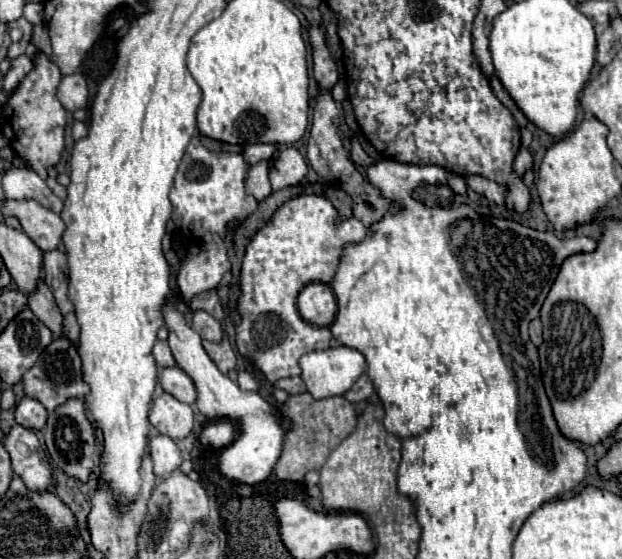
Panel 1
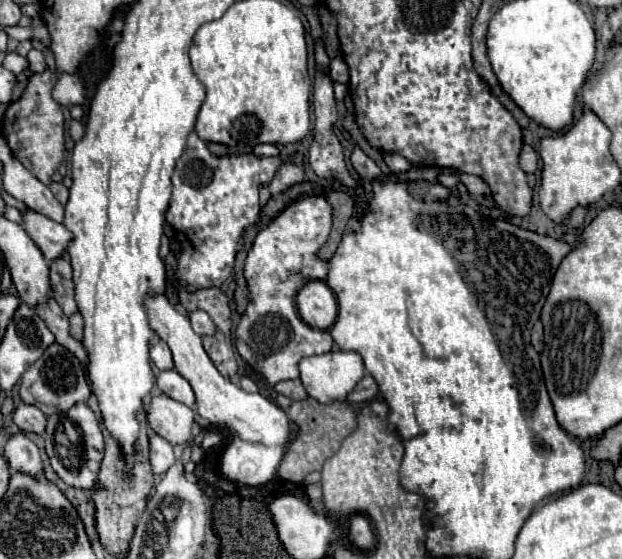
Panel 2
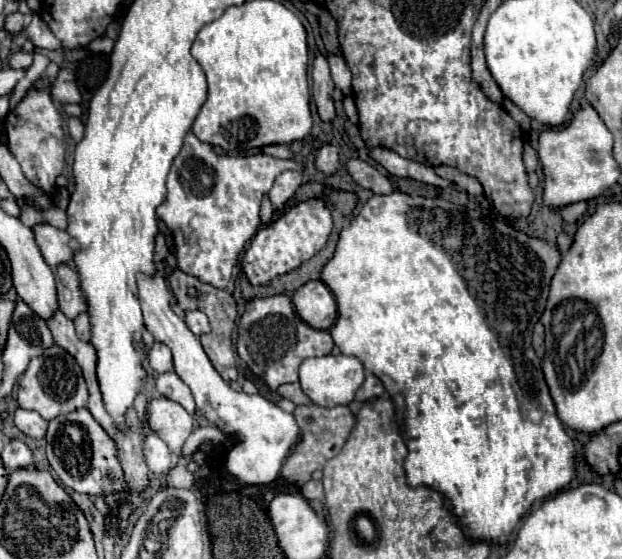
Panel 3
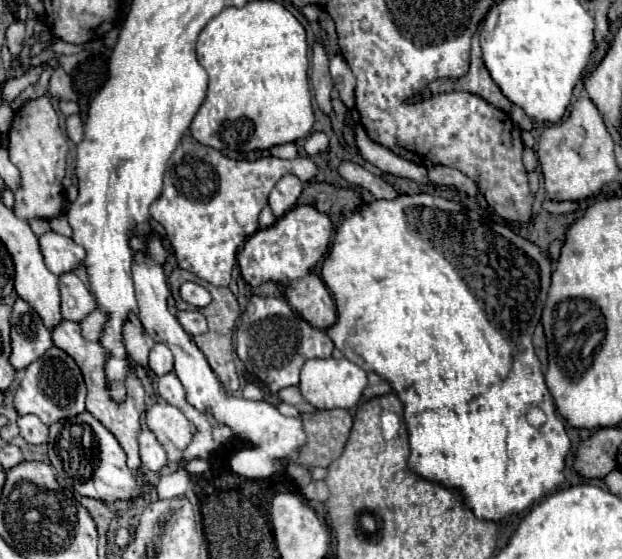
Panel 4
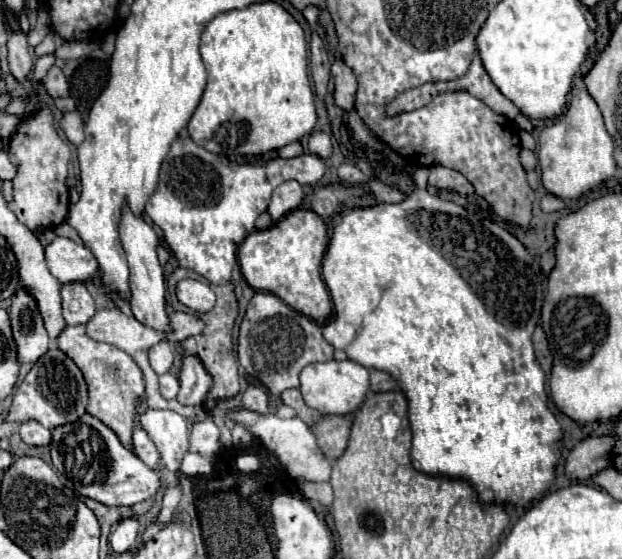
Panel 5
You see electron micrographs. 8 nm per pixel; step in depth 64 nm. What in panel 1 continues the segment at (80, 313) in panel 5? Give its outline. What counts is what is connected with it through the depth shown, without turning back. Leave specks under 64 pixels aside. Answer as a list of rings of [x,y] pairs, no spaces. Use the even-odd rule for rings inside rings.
[[[62,250],[44,254],[44,282],[50,284],[60,312],[74,312],[74,304],[68,300],[68,260]]]

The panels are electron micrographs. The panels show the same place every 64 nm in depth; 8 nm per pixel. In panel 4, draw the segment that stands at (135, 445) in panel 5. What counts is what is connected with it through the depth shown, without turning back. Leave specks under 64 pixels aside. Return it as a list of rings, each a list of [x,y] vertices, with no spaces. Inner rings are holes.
[[[142,426],[142,430],[140,430],[138,444],[140,444],[140,460],[142,460],[142,466],[146,470],[158,472],[166,464],[166,452],[158,444],[156,436],[146,426]]]

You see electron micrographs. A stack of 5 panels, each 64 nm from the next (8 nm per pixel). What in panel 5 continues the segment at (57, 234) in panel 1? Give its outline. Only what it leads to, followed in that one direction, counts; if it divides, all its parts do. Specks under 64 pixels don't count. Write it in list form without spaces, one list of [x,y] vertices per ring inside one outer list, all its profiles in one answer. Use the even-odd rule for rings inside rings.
[[[58,236],[44,250],[52,276],[56,276],[62,284],[94,282],[98,274],[98,264],[86,246]]]

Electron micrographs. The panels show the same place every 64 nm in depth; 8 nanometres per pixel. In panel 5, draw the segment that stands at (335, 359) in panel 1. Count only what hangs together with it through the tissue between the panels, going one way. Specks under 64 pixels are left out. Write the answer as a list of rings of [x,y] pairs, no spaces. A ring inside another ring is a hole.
[[[344,360],[344,362],[316,362],[316,364],[308,364],[302,372],[300,372],[300,392],[304,402],[318,410],[322,416],[346,416],[350,412],[354,412],[362,402],[366,392],[370,390],[370,376],[368,370],[352,360]]]

